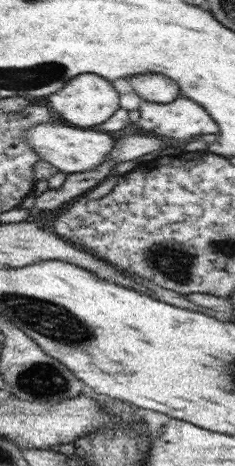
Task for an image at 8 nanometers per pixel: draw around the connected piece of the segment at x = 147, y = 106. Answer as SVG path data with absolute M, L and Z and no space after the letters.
M178 96L170 103L140 100L140 120L137 124L152 135L170 137L178 143L190 142L200 135L218 135L218 125L200 104Z

